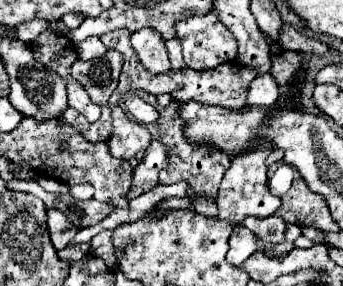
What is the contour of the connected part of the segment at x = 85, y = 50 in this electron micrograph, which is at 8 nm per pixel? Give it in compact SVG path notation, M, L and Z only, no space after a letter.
M90 36L86 38L84 42L76 44L76 54L80 60L94 60L94 58L100 58L106 54L106 46L100 42L98 36Z

